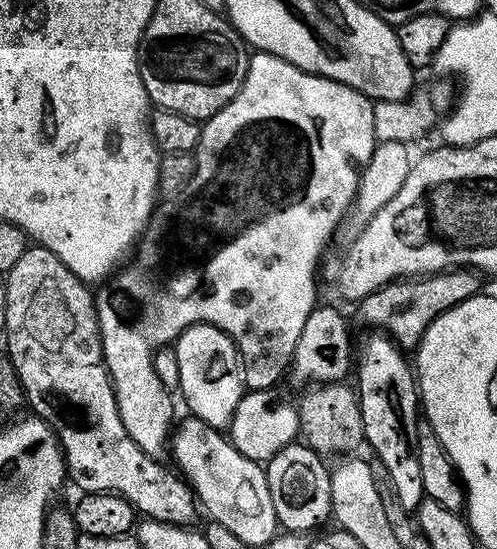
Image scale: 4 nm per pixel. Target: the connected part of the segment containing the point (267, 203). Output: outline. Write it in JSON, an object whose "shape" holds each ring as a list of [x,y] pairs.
{"shape":[[[259,50],[251,53],[248,62],[248,73],[234,98],[222,110],[218,110],[208,120],[203,121],[200,130],[200,141],[194,153],[196,169],[194,178],[186,182],[186,186],[175,197],[174,203],[161,207],[153,215],[135,253],[133,264],[125,263],[115,273],[117,292],[96,292],[96,317],[100,327],[100,341],[104,351],[104,365],[112,379],[112,388],[116,392],[118,414],[122,418],[122,426],[134,438],[134,442],[147,456],[157,458],[165,455],[170,444],[170,433],[174,428],[172,420],[173,393],[166,386],[162,386],[162,378],[158,378],[158,370],[154,370],[154,358],[159,348],[171,345],[188,328],[196,324],[213,324],[221,328],[236,344],[236,351],[240,353],[244,387],[249,392],[275,389],[276,384],[292,367],[292,355],[298,346],[298,337],[302,335],[302,326],[306,326],[306,318],[310,318],[312,309],[317,307],[316,300],[316,267],[320,264],[320,255],[328,248],[336,227],[349,215],[352,201],[356,199],[356,191],[360,185],[360,174],[374,154],[378,143],[374,134],[373,101],[362,95],[358,90],[346,86],[337,80],[325,76],[316,76],[312,72],[302,70],[282,58],[269,52]]]}

